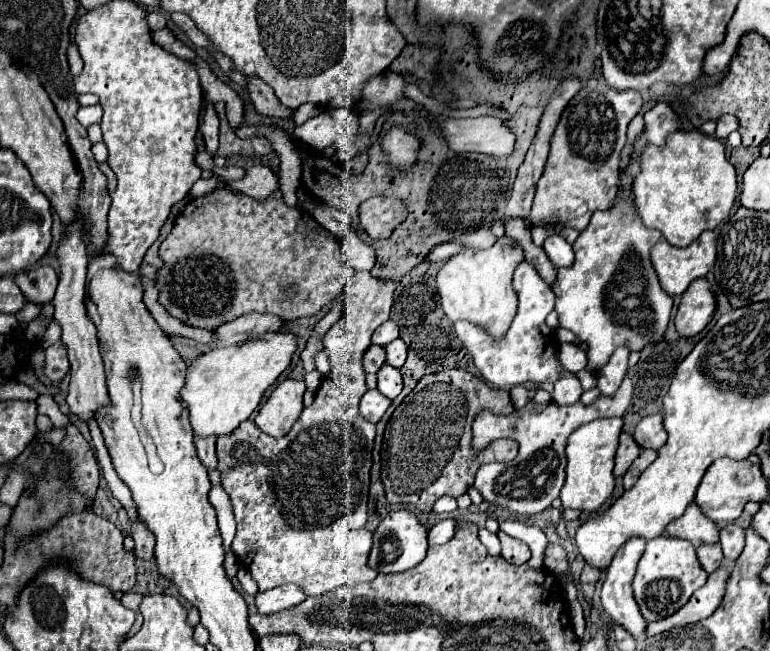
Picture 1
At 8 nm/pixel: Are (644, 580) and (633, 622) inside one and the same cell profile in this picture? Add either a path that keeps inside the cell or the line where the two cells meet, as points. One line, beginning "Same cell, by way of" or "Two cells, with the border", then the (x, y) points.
Two cells, with the border (646, 542), (645, 552), (637, 565), (636, 575), (632, 582), (632, 590), (641, 615), (648, 622)

